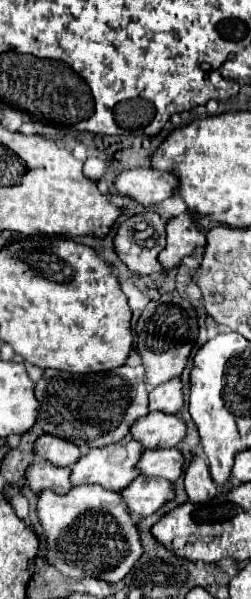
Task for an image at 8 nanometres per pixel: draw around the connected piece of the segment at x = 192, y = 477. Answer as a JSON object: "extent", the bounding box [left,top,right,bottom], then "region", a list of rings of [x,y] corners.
{"extent":[184,456,216,502],"region":[[[192,456],[192,462],[186,468],[184,474],[184,486],[186,494],[192,502],[206,502],[216,496],[216,484],[210,478],[210,470],[206,464],[206,458],[196,458]]]}

